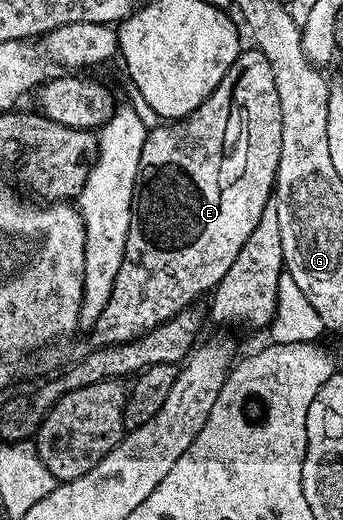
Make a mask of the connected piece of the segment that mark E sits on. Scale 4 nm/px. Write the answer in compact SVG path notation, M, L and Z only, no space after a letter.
M257 48L244 49L239 59L225 72L221 84L213 88L213 92L204 102L192 112L188 118L168 121L159 124L156 128L148 129L147 139L141 148L139 157L139 171L135 181L135 195L131 201L131 219L129 232L125 236L125 252L121 260L120 271L115 278L110 279L111 299L103 306L103 311L95 318L95 327L91 330L92 347L121 346L124 342L133 342L146 334L147 331L157 328L174 314L188 309L203 293L214 291L215 286L229 272L233 260L237 260L237 252L241 252L241 244L249 240L253 228L257 228L257 220L265 210L265 204L272 201L275 189L275 177L281 160L281 100L277 100L277 80L273 80L273 64L265 60L263 53Z

